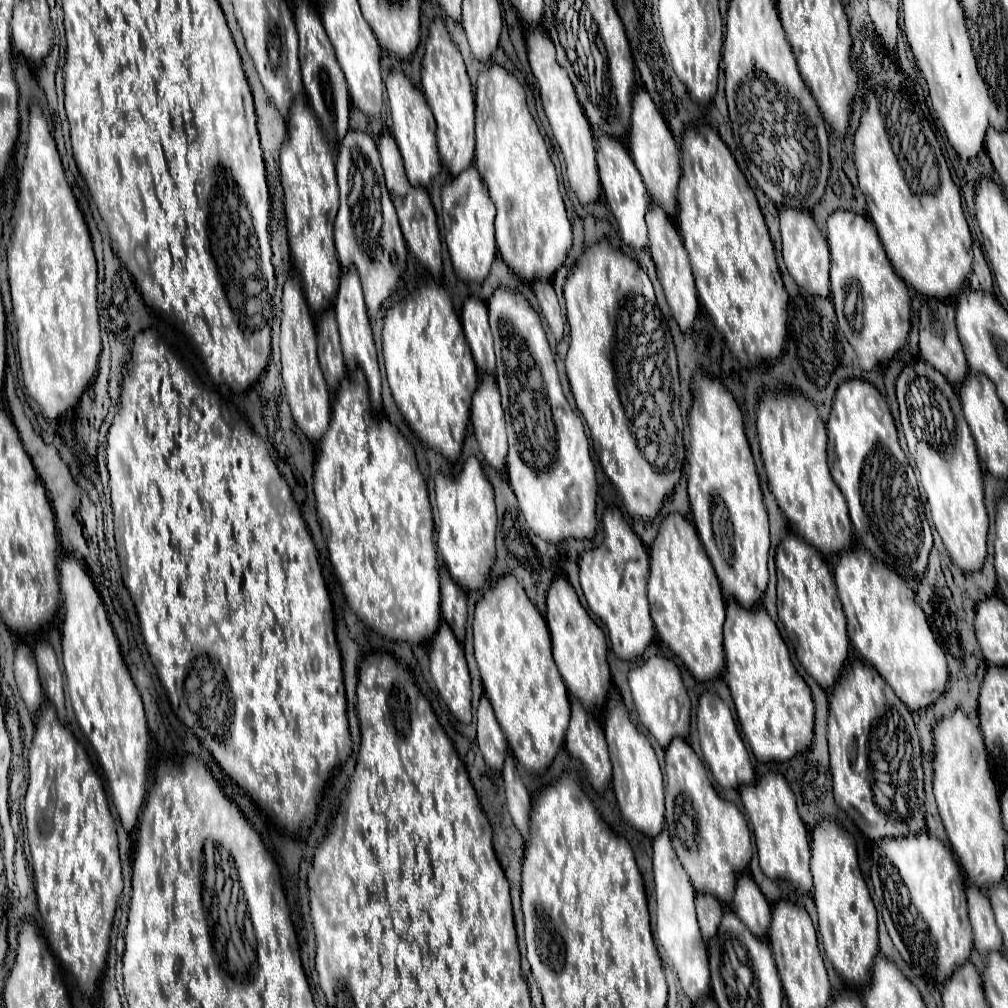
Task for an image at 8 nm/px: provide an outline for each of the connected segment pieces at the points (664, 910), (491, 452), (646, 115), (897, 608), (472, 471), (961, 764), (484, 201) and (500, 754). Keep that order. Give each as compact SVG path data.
M661 832L661 836L653 838L653 874L655 874L655 890L657 890L657 940L661 942L665 954L671 958L683 992L693 1000L701 1000L711 992L709 982L709 960L707 960L707 944L701 936L697 918L695 918L695 892L689 884L689 874L681 868L677 854L673 852L673 844L669 840L669 832Z
M481 376L473 394L471 422L487 464L503 470L507 458L507 422L495 376Z
M639 88L633 96L633 114L631 114L631 136L629 136L629 150L633 156L633 162L637 170L643 176L643 182L647 186L647 192L651 194L653 202L659 204L669 216L675 216L677 208L677 186L681 176L679 156L677 156L677 144L673 140L673 134L669 132L667 122L663 120L661 112L653 104L653 98L645 88Z
M855 548L849 554L843 554L839 564L835 566L835 584L839 590L839 598L847 616L847 632L851 644L861 652L861 656L887 680L887 684L895 690L895 694L905 702L909 710L921 710L933 704L943 692L947 684L947 662L941 652L935 636L931 634L929 622L915 602L915 592L901 580L897 572L879 564L865 548Z
M469 456L463 464L459 476L447 476L437 472L435 476L435 494L439 510L439 550L443 554L445 566L449 568L453 580L463 590L477 590L495 560L495 532L497 532L497 508L493 486L483 472L477 456Z
M957 708L953 716L937 720L933 726L935 760L933 760L933 792L941 820L951 840L953 852L973 882L979 888L1001 882L1005 876L1005 844L1007 834L1001 824L999 794L993 782L985 752L985 738L979 724L973 724L965 712Z
M471 166L443 186L443 226L445 226L445 242L451 254L451 262L455 274L461 280L483 282L491 270L491 264L497 256L495 244L495 214L493 200L489 200L489 192L485 192L485 184L481 184L481 176L477 176L477 168Z
M481 696L477 708L477 744L487 766L491 766L493 770L501 770L507 752L507 740L495 718L493 706L485 696Z

